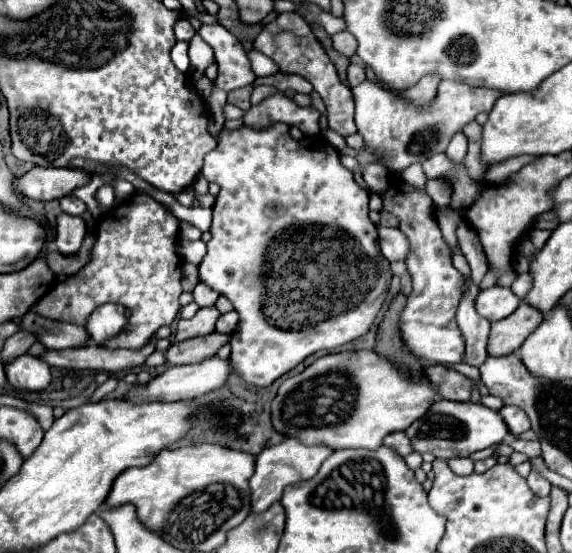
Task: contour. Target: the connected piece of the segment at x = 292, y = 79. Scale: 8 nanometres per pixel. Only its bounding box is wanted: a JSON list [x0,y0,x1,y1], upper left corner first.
[254,72,312,94]

